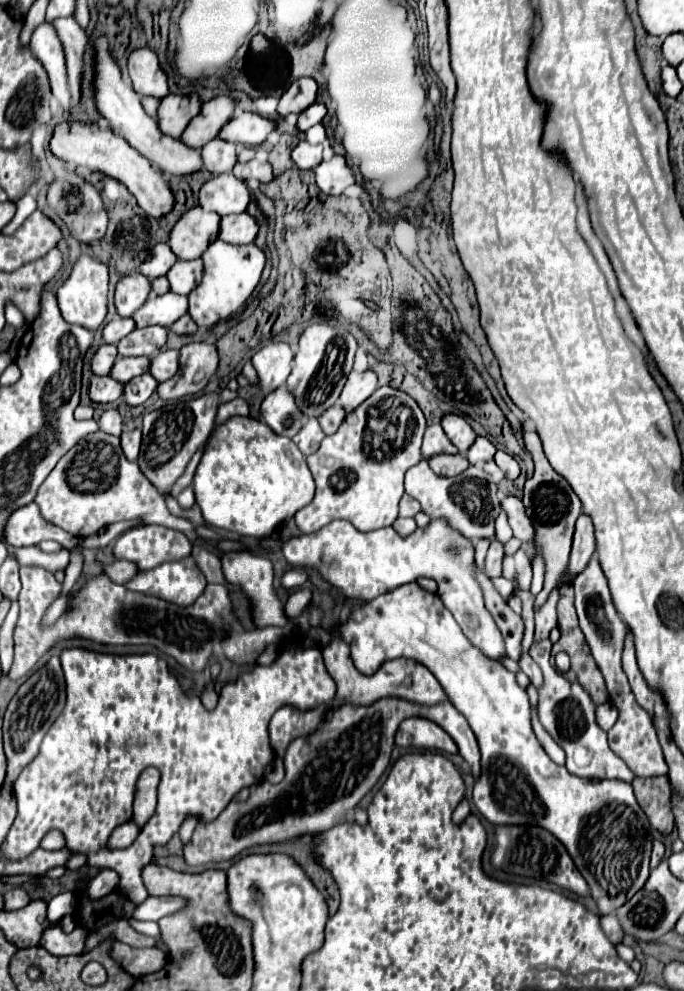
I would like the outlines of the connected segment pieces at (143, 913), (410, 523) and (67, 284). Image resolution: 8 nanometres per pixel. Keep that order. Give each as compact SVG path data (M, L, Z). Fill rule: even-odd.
M148 897L144 903L136 905L132 919L136 921L160 921L164 915L170 915L182 909L186 901L180 897Z
M398 517L398 519L392 523L392 527L396 527L396 531L398 531L402 537L406 537L406 535L410 535L410 533L416 529L416 521L414 521L414 519L402 519L402 517Z
M82 253L76 259L72 273L68 275L68 279L60 285L60 289L56 293L62 317L66 321L82 325L90 331L96 331L106 317L106 311L108 311L106 295L108 295L108 265L92 255L86 255L86 253Z

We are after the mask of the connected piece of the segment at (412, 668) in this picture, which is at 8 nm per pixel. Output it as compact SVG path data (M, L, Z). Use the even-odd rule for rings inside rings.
M334 635L332 641L324 647L324 663L326 663L328 673L332 675L332 679L338 685L336 699L344 699L354 705L370 705L372 701L378 701L378 697L402 697L402 699L422 703L422 705L434 705L434 703L446 701L446 693L440 687L440 683L436 681L436 677L424 665L420 665L412 659L386 661L372 677L358 673L358 669L352 663L352 657L350 657L350 647L338 635Z

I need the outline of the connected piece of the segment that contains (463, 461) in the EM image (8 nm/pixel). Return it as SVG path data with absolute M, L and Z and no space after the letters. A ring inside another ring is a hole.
M438 453L438 455L432 455L428 459L428 463L430 463L430 469L436 475L442 475L442 477L454 477L454 475L462 473L470 465L468 459L462 453L456 453L456 455Z

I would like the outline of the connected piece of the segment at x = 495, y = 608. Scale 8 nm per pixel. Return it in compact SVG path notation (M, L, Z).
M478 569L478 583L482 585L484 597L486 597L486 607L490 609L492 617L498 621L498 627L504 635L506 641L506 653L510 659L520 661L522 657L522 637L524 637L524 621L520 615L516 615L506 601L500 597L500 593L494 589L494 585L490 583L490 579L486 575L482 575Z

